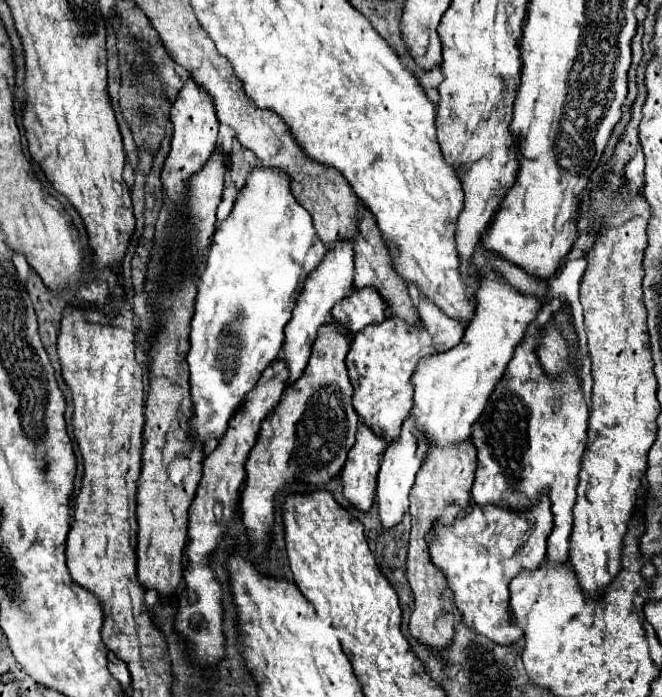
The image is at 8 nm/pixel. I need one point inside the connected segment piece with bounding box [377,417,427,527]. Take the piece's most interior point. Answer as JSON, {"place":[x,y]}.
{"place":[401,461]}

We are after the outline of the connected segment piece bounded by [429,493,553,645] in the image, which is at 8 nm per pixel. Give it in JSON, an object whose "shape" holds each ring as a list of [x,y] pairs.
{"shape":[[[547,495],[539,497],[539,505],[535,509],[523,509],[523,513],[515,513],[513,509],[503,509],[497,505],[471,505],[471,511],[467,511],[461,519],[455,519],[451,525],[437,523],[433,529],[435,539],[429,541],[429,551],[433,557],[433,563],[445,573],[447,585],[453,593],[451,601],[459,609],[463,621],[475,629],[477,633],[489,637],[491,641],[499,645],[513,645],[523,631],[515,625],[511,605],[509,605],[509,583],[521,569],[535,569],[541,565],[545,553],[547,553],[547,539],[553,531],[553,513],[551,513],[551,501],[547,501]]]}

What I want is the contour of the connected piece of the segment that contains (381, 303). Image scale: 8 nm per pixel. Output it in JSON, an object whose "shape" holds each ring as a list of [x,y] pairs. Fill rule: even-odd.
{"shape":[[[375,287],[355,289],[331,311],[333,319],[341,323],[351,335],[371,323],[379,323],[387,317],[387,301],[377,293]]]}

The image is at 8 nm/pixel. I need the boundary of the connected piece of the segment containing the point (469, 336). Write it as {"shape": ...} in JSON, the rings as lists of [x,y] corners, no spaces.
{"shape":[[[487,267],[479,269],[475,297],[475,317],[471,317],[463,341],[447,353],[423,357],[411,379],[415,385],[415,407],[411,409],[411,415],[417,419],[417,429],[433,445],[461,443],[471,437],[471,425],[483,413],[483,407],[503,377],[515,347],[529,331],[529,325],[535,321],[541,307],[541,299],[519,293],[497,271]]]}

